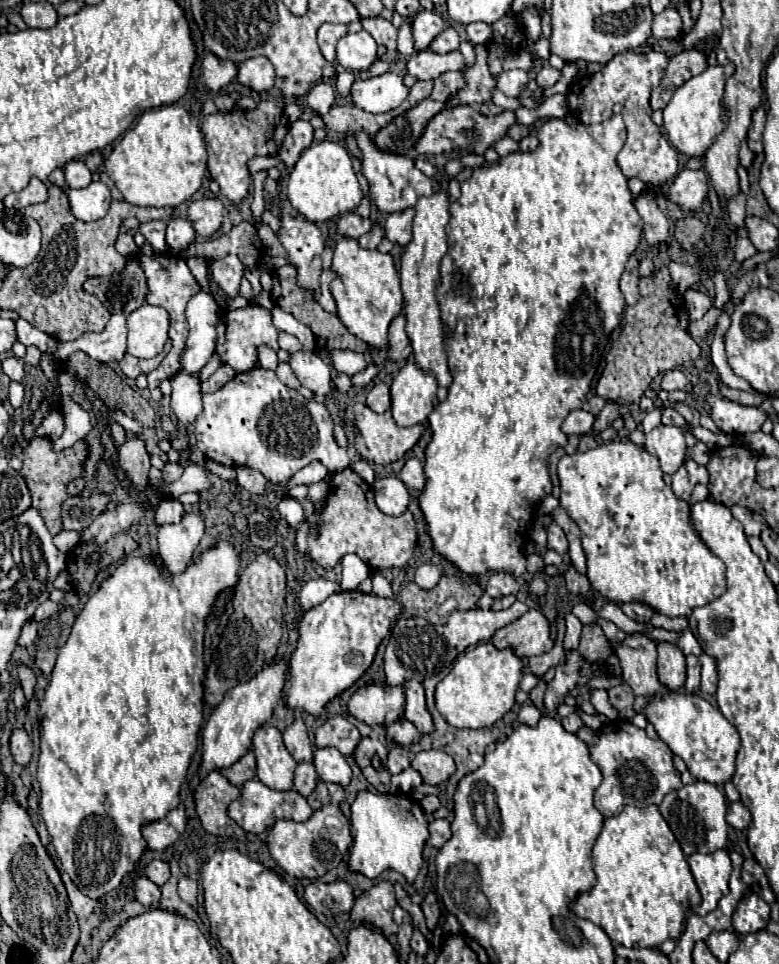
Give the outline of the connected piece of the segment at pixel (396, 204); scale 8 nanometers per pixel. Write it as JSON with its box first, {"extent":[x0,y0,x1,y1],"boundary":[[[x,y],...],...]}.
{"extent":[355,130,441,214],"boundary":[[[357,130],[355,140],[357,140],[357,146],[363,154],[363,174],[369,182],[369,198],[373,200],[373,204],[377,206],[377,210],[381,214],[391,214],[391,212],[411,208],[411,206],[415,206],[419,194],[429,196],[437,188],[441,188],[439,184],[433,184],[431,178],[421,174],[415,168],[411,158],[401,156],[401,154],[391,154],[387,150],[379,150],[379,146],[375,146],[375,142],[371,142],[371,136],[365,130]]]}

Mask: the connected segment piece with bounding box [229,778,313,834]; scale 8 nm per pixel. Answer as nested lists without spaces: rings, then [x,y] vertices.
[[[251,778],[241,786],[241,796],[231,802],[229,806],[229,816],[245,830],[245,832],[253,832],[259,834],[263,830],[267,830],[275,820],[295,820],[295,822],[305,822],[311,816],[311,808],[307,804],[307,800],[295,792],[295,790],[287,790],[287,792],[279,792],[279,790],[271,790],[269,786],[265,786],[261,780]]]

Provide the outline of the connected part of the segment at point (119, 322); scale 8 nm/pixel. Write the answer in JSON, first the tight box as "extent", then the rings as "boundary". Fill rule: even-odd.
{"extent":[55,314,127,362],"boundary":[[[123,314],[111,316],[109,324],[105,326],[103,332],[87,332],[85,338],[77,338],[73,342],[59,344],[55,352],[55,360],[65,362],[73,352],[83,352],[89,354],[93,360],[99,362],[119,362],[125,354],[125,342],[127,342],[127,322]]]}

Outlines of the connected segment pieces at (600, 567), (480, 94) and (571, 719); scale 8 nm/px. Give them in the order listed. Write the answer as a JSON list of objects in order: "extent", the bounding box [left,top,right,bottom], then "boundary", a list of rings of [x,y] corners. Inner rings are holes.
[{"extent":[557,440,725,616],"boundary":[[[611,440],[583,454],[563,456],[557,466],[561,480],[561,506],[577,522],[587,556],[587,578],[603,598],[617,604],[643,602],[665,616],[689,616],[693,608],[705,606],[725,594],[725,564],[711,554],[707,544],[691,526],[689,502],[677,498],[663,482],[655,456],[633,442]]]},{"extent":[451,46,495,104],"boundary":[[[475,46],[475,52],[477,52],[477,64],[473,68],[465,68],[467,86],[451,98],[453,104],[483,104],[491,98],[495,78],[489,74],[487,68],[487,50],[485,46]]]},{"extent":[561,712,583,732],"boundary":[[[573,712],[573,714],[569,714],[567,718],[563,718],[561,724],[563,724],[565,730],[569,730],[569,732],[577,732],[577,730],[583,726],[583,718],[581,718],[577,712]]]}]

